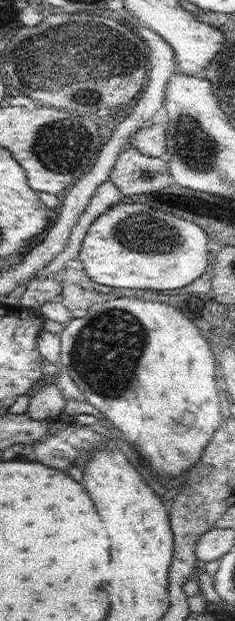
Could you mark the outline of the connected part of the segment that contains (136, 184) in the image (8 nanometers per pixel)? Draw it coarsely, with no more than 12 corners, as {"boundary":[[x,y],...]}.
{"boundary":[[130,146],[109,181],[123,196],[155,193],[172,182],[168,157]]}

